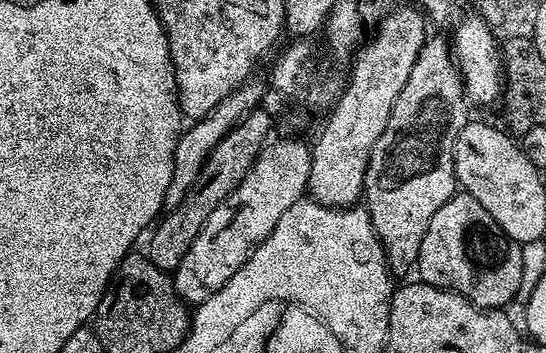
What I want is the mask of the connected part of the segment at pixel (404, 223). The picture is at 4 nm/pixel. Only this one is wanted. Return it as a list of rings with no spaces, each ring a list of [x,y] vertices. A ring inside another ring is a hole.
[[[428,36],[417,63],[413,63],[409,80],[405,87],[401,87],[401,95],[397,95],[397,103],[393,103],[389,123],[385,131],[381,131],[381,139],[377,139],[369,155],[363,184],[366,211],[383,245],[387,263],[396,274],[407,273],[410,269],[412,272],[416,268],[421,239],[425,239],[425,231],[429,231],[429,219],[433,219],[433,215],[437,215],[437,211],[441,211],[441,207],[445,207],[448,199],[457,192],[455,158],[459,136],[469,120],[467,109],[469,102],[467,92],[463,90],[463,74],[459,72],[448,38],[446,41],[443,37]]]

